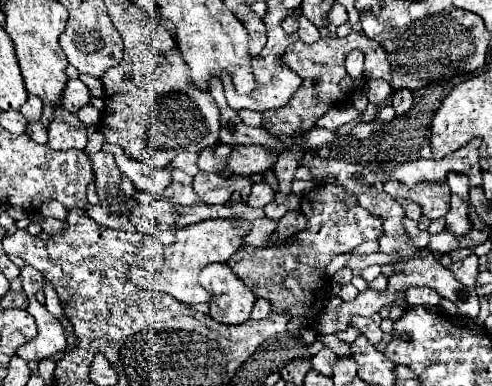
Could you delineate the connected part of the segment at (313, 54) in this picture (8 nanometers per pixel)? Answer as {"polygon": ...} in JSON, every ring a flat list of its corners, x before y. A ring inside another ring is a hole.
{"polygon":[[352,32,350,36,346,36,342,40,320,38,314,44,304,44,304,42,296,40,292,46,288,46,288,52,284,52,282,64,288,66,290,70,298,72,298,76,302,78,302,86,296,92,296,96,292,96,292,100,284,108,262,114,264,116,262,126,274,136,280,136,280,134,294,136,296,132,300,132,300,128,310,130,316,124,316,120,320,116,324,116,330,108,338,106,344,100,350,100,356,94,356,82,348,76,348,72,344,68,344,58,354,48,360,48,366,54,366,64,364,64,364,78,366,80,382,78,386,82,392,82,392,76,390,76,392,70,390,70,384,46,376,44,372,38,364,36,364,32],[316,84,320,84,320,86,316,88]]}

